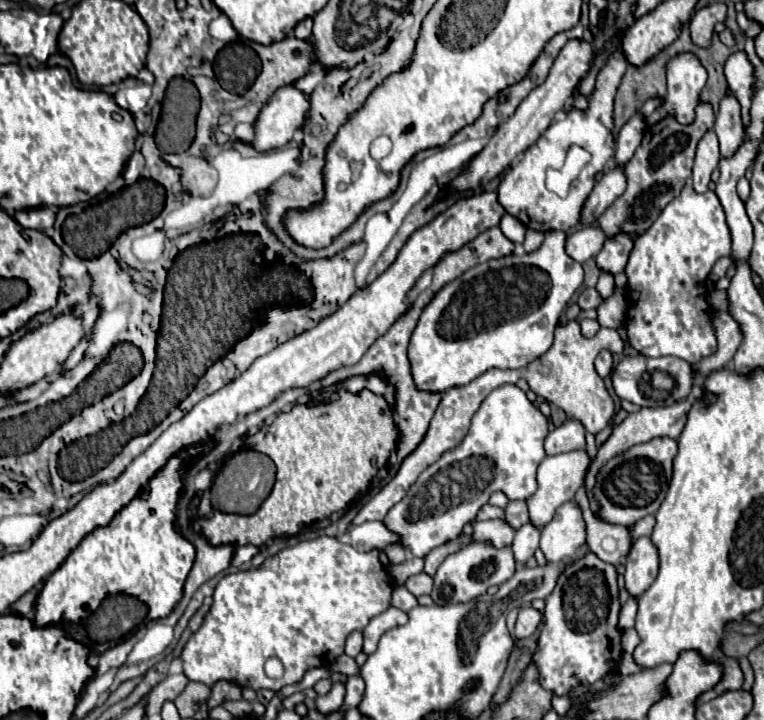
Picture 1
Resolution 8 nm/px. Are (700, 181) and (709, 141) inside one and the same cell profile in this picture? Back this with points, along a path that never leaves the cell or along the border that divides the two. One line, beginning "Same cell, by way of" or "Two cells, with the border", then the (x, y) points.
Same cell, by way of (715, 152)

